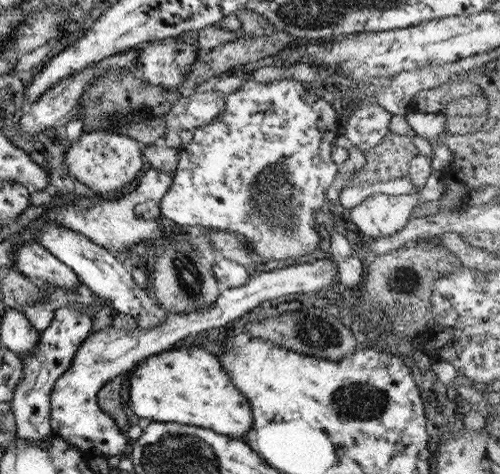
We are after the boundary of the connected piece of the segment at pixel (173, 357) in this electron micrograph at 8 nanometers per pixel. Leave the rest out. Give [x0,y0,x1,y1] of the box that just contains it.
[130,344,254,440]

